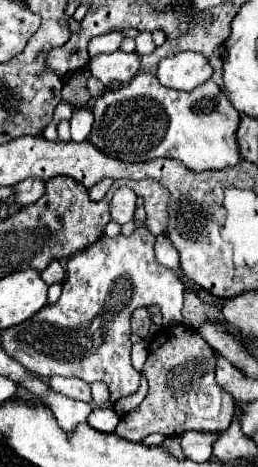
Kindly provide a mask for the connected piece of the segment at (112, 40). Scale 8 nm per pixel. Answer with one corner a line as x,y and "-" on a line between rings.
114,31
114,33
106,33
106,35
98,35
90,41
88,45
88,51
90,51
90,57
94,55
100,55
100,53
114,53
120,49
120,43
122,43
124,35

